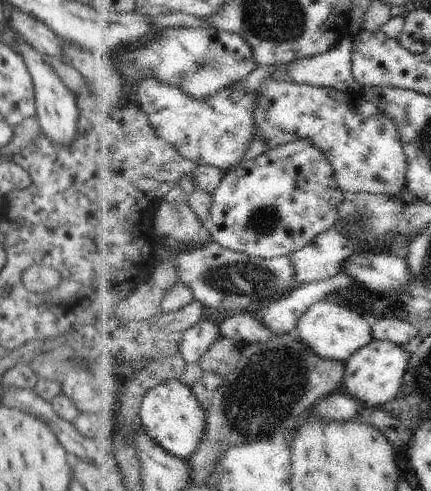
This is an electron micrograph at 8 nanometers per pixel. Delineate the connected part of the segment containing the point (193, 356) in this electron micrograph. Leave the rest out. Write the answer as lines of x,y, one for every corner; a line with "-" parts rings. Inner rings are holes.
202,321
191,327
181,343
185,361
187,363
192,363
192,361
200,363
204,354
217,342
219,336
221,334
216,321

